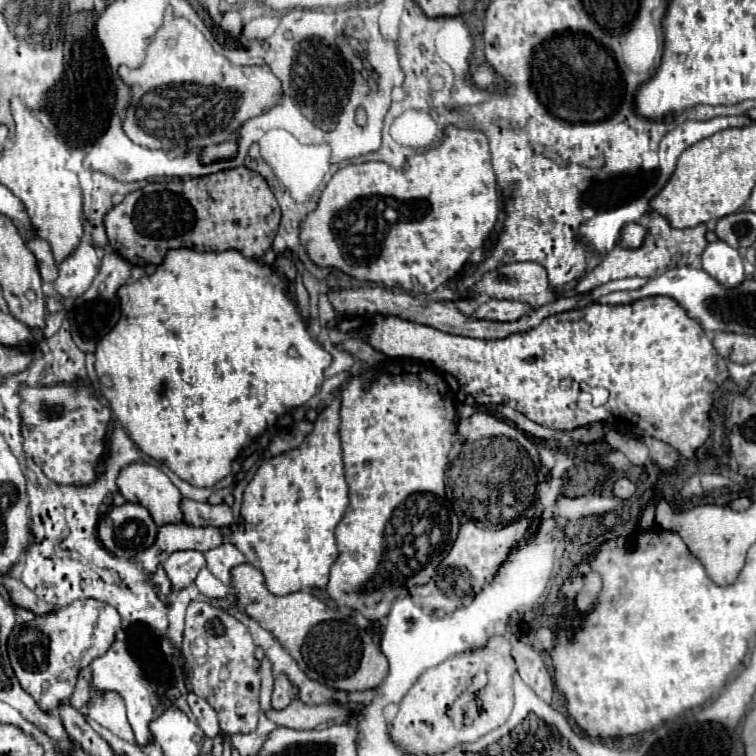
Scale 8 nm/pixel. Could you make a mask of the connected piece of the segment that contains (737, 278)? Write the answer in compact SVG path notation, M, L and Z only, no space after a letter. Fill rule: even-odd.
M722 240L710 242L704 248L700 260L702 268L724 286L736 286L744 280L744 266L740 252Z

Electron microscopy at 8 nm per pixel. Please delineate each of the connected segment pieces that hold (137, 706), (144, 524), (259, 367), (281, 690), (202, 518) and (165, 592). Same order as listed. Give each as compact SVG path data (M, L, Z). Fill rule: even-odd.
M116 640L110 650L96 658L92 662L92 686L98 688L98 692L118 692L126 704L126 710L128 710L128 724L132 726L134 730L134 740L138 746L146 746L154 740L152 732L150 732L150 720L158 718L166 708L158 696L158 690L156 690L156 684L148 682L140 670L140 666L134 662L134 658L128 654L126 650L126 644Z
M124 502L122 506L110 508L98 522L100 542L104 544L106 550L110 550L118 558L134 558L138 552L152 546L156 540L156 530L158 528L156 528L152 516L148 514L148 510L142 508L140 504L132 504L132 502Z
M190 248L170 250L164 258L164 262L156 268L152 276L144 276L140 280L134 280L130 284L124 284L118 290L120 296L120 320L118 324L100 340L94 356L96 356L96 374L98 378L110 376L112 386L102 386L102 394L110 402L110 408L114 412L114 418L120 422L120 426L128 432L128 436L138 444L138 448L148 454L150 458L166 464L178 478L194 484L194 486L214 486L222 478L230 474L232 460L244 450L256 436L260 436L266 428L272 428L278 418L282 418L288 410L304 406L312 396L320 392L324 370L330 366L332 356L316 342L312 340L302 316L296 310L296 304L290 302L290 294L286 290L288 280L272 266L258 264L256 260L244 258L236 250L228 252L198 252ZM290 348L296 348L298 356L290 356Z
M278 676L274 680L274 692L272 692L272 708L282 710L296 698L296 688L288 682L286 676Z
M182 500L184 522L190 526L212 526L226 528L232 524L232 510L228 504L202 504L194 500Z
M158 566L158 570L150 576L150 582L154 584L154 588L158 588L158 596L162 596L162 600L168 600L170 592L172 592L172 586L170 586L170 580L168 580L162 566Z

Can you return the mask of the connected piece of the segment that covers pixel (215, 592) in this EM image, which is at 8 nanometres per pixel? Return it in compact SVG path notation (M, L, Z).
M202 568L198 572L194 584L198 586L200 594L206 596L206 598L226 598L228 596L228 590L230 590L230 586L222 584L220 580L216 580L208 568Z

